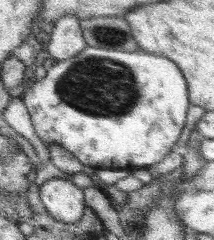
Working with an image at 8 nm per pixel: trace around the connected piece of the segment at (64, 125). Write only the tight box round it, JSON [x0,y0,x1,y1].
[22,47,189,173]

